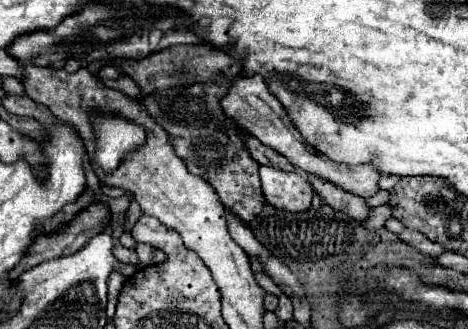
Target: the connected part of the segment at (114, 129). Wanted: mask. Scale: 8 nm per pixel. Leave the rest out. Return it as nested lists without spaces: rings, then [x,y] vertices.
[[[96,115],[94,129],[98,141],[94,163],[104,171],[114,171],[124,155],[134,151],[146,139],[142,127],[136,127],[116,115]]]

